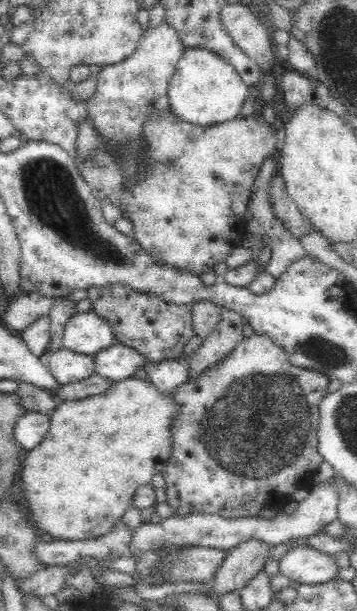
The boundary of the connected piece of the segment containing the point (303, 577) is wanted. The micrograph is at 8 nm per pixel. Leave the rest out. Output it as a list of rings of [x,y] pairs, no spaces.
[[[307,545],[292,546],[279,561],[285,579],[301,584],[327,583],[337,578],[339,567],[331,555]]]

